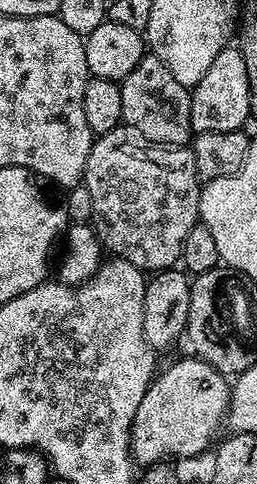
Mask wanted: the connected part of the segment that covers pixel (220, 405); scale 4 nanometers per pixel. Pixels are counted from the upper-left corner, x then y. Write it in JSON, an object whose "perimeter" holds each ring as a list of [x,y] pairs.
{"perimeter":[[[198,358],[179,360],[167,369],[160,371],[145,390],[141,406],[133,418],[129,451],[139,466],[150,466],[166,461],[167,456],[199,456],[207,447],[212,447],[211,439],[222,429],[227,415],[227,406],[231,403],[231,390],[228,377],[217,371],[209,362]]]}

